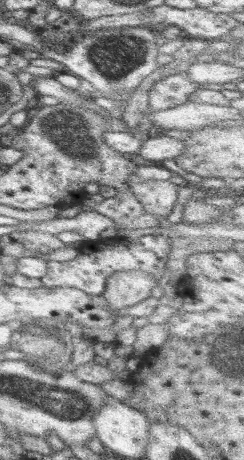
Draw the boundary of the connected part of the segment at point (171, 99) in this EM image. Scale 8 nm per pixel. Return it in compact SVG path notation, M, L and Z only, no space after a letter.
M186 72L154 82L147 91L148 112L167 110L186 102L187 95L197 90L197 85L189 80Z

